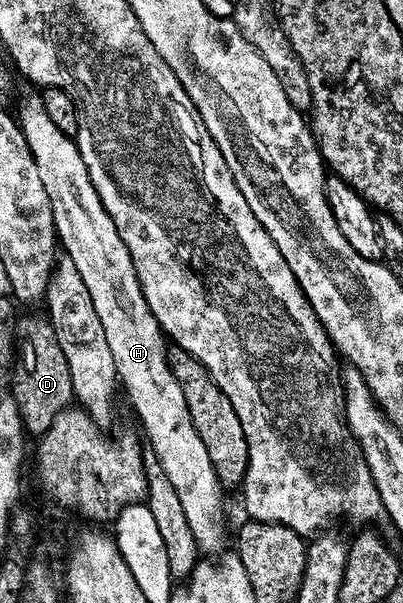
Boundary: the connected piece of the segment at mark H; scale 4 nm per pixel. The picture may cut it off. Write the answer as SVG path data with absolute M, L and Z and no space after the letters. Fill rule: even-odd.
M39 93L30 95L21 104L18 125L34 156L34 164L38 164L42 188L46 188L59 249L74 260L74 268L78 268L86 292L90 292L94 312L98 312L102 332L106 332L106 341L114 356L119 385L122 390L124 386L133 412L140 417L140 426L148 437L147 445L158 456L162 472L166 472L182 502L182 512L186 512L186 524L190 524L190 532L194 532L197 547L208 553L205 555L219 555L225 549L220 477L210 460L210 452L206 452L206 444L202 444L202 436L198 436L194 428L194 420L190 420L186 396L182 396L182 388L178 388L178 380L174 380L174 372L170 372L168 350L164 346L166 338L146 304L134 260L126 244L122 244L122 236L118 236L118 228L114 228L114 220L110 220L90 180L90 172L75 141L50 124Z

